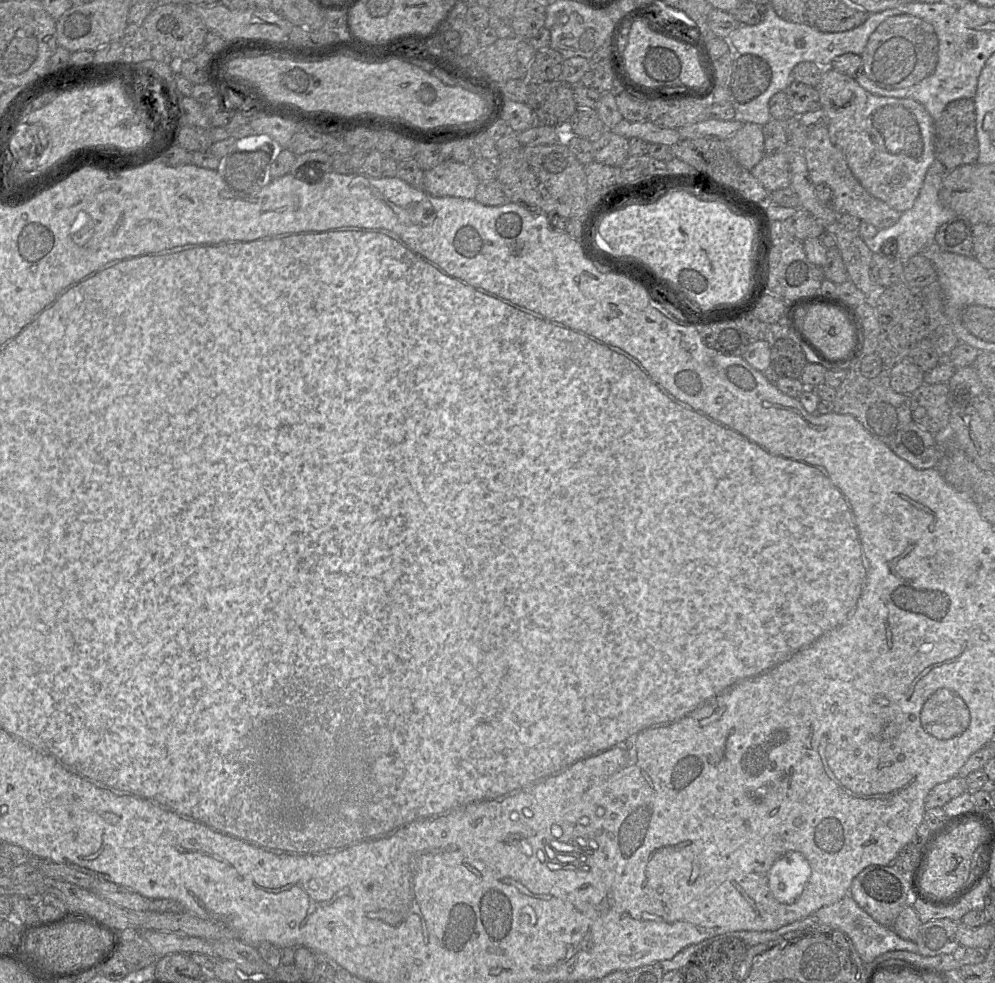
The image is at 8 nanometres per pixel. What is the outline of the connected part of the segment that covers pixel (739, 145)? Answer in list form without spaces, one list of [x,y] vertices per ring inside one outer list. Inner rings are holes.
[[[744,123],[725,142],[742,169],[750,171],[765,155],[762,126],[754,123]]]

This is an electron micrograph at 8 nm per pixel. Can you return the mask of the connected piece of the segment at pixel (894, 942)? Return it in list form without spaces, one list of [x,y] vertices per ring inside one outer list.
[[[846,895],[834,904],[824,906],[807,917],[782,926],[771,931],[733,931],[721,935],[734,936],[743,940],[749,946],[766,943],[775,940],[783,934],[804,928],[826,928],[826,930],[838,930],[845,933],[852,941],[858,955],[865,965],[871,965],[874,960],[888,951],[907,950],[918,952],[918,946],[914,941],[900,938],[892,927],[886,927],[875,921],[868,915],[850,896]]]

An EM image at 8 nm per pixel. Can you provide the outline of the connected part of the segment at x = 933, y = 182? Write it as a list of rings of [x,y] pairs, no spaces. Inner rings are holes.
[[[937,159],[929,166],[920,193],[913,206],[902,212],[899,220],[893,226],[880,229],[872,238],[863,239],[872,253],[878,253],[884,243],[891,241],[885,247],[885,250],[898,252],[898,258],[902,262],[906,262],[912,256],[923,253],[926,248],[934,243],[938,228],[956,216],[956,213],[943,206],[939,199],[939,191],[947,172]]]

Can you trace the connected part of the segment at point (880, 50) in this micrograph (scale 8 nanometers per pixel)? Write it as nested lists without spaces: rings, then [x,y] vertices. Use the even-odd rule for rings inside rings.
[[[895,15],[884,20],[870,35],[861,54],[862,73],[883,89],[910,87],[934,72],[938,50],[938,37],[930,23],[913,15]]]

